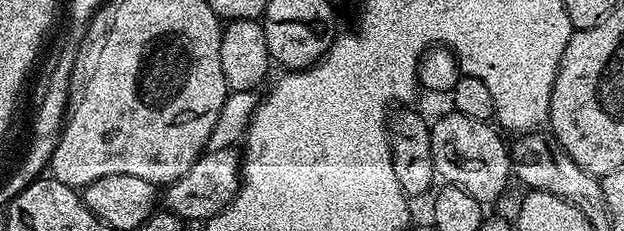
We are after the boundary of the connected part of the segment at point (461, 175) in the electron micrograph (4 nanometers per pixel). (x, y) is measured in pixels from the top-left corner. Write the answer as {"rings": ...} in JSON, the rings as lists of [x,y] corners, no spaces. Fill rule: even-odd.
{"rings":[[[455,110],[441,118],[430,128],[430,154],[436,175],[445,185],[453,184],[458,190],[466,190],[470,198],[488,206],[508,188],[508,180],[513,179],[512,158],[505,137],[489,121],[466,118],[466,114]]]}

